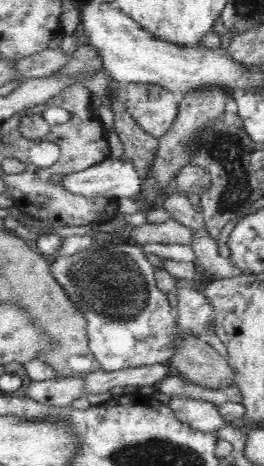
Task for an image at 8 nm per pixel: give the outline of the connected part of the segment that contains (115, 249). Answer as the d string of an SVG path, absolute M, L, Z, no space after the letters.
M104 241L73 254L48 255L46 257L53 278L61 285L61 288L63 288L65 294L69 297L69 300L75 305L75 308L77 308L77 310L82 314L82 317L86 320L86 333L88 336L88 345L92 352L91 356L99 365L101 365L103 371L113 372L128 368L166 364L175 356L177 353L177 346L180 345L182 341L198 340L201 338L201 336L197 336L197 334L193 333L191 329L185 329L180 326L177 313L175 314L175 309L173 309L171 304L169 304L167 294L157 288L157 282L153 275L155 267L149 263L147 256L145 256L141 248L137 248L137 246L132 246L131 244L107 244L107 246L105 246Z

